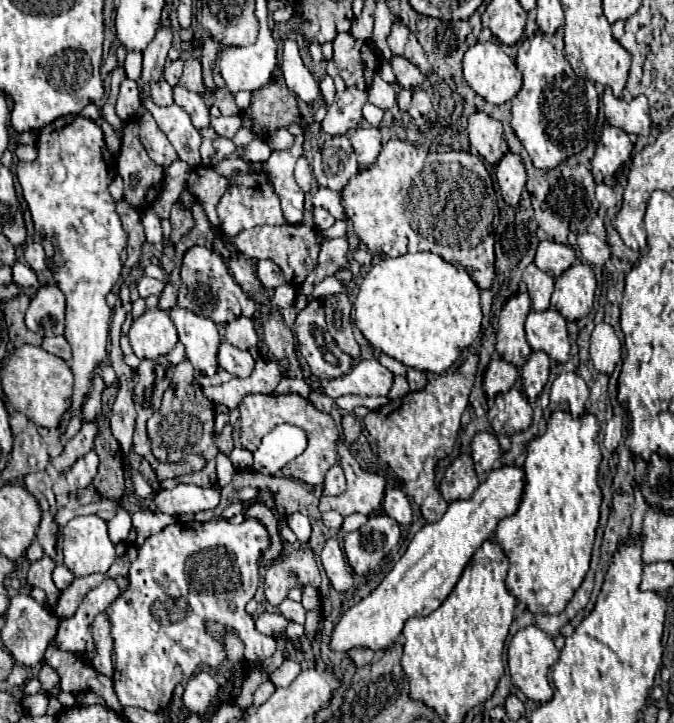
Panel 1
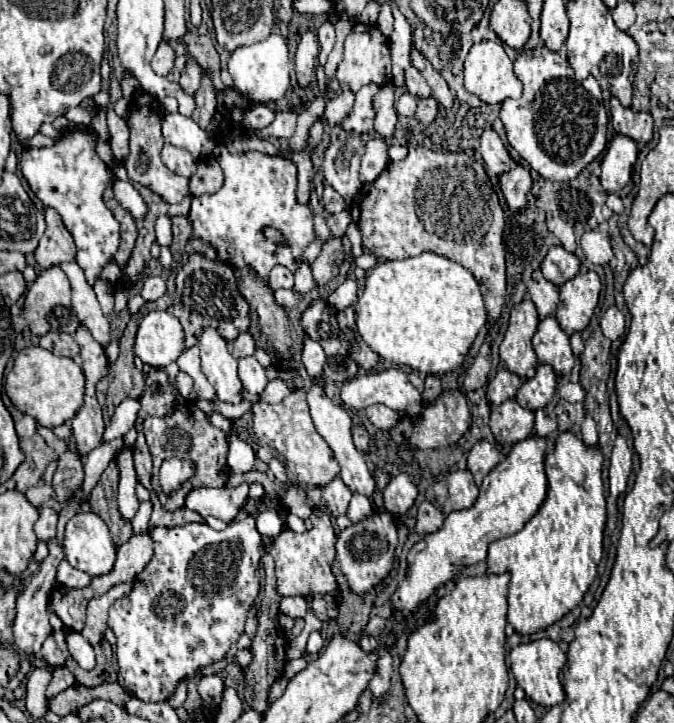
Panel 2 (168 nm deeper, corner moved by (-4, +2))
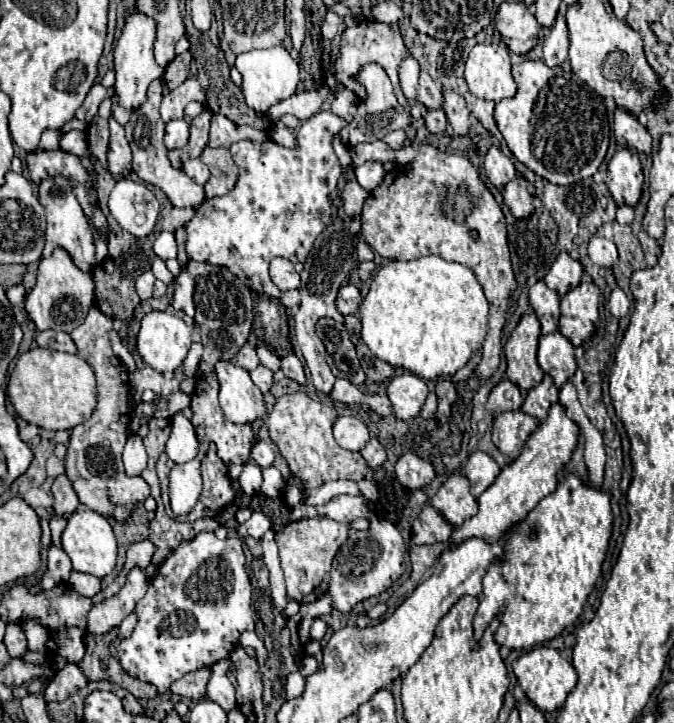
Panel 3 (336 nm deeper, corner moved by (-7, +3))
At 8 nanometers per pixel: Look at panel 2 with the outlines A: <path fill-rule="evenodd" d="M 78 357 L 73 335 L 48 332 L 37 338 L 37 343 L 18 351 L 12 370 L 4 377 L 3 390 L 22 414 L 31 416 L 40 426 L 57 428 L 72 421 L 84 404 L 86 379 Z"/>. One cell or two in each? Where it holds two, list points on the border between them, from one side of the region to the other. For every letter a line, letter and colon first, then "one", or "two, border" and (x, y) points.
A: two, border (36, 343), (56, 355), (69, 356), (77, 360)

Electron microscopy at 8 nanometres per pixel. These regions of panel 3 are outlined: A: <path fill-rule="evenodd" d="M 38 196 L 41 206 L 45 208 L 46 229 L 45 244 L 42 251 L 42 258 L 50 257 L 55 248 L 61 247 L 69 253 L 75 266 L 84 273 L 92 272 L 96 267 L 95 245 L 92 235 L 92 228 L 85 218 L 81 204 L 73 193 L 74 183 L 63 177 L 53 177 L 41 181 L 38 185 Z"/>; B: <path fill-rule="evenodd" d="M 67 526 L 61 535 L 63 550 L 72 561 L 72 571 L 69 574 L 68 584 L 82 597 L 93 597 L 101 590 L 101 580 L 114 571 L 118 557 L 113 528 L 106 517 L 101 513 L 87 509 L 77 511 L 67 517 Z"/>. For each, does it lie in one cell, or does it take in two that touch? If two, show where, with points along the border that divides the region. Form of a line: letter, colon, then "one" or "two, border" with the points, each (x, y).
A: one
B: two, border (72, 570), (92, 574), (101, 579)

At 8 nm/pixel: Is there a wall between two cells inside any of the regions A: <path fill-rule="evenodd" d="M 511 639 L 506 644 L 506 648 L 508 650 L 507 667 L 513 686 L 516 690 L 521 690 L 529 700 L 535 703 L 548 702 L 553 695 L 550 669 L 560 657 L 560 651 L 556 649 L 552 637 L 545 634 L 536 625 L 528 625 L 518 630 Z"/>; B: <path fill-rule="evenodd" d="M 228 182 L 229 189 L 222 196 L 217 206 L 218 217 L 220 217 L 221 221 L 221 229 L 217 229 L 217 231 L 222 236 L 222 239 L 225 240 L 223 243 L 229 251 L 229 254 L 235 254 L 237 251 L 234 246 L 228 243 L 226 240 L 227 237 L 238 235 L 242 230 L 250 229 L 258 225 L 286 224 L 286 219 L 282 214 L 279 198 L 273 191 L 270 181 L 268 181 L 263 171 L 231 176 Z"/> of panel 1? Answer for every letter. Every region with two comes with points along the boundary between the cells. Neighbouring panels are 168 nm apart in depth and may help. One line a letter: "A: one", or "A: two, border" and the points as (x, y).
A: one
B: one

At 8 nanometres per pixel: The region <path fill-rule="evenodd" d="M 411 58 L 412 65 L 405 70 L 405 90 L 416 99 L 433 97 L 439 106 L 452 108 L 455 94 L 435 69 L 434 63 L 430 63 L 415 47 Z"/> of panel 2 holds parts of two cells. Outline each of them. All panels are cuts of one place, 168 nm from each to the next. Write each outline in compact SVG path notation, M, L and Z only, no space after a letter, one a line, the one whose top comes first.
M415 47L412 49L411 58L411 66L415 66L417 70L421 72L422 76L424 76L432 90L432 97L436 99L439 106L443 106L445 109L452 108L455 94L453 94L452 89L448 87L448 83L442 78L439 71L435 69L434 63L430 63Z
M415 66L405 70L405 90L416 99L432 97L430 85Z

